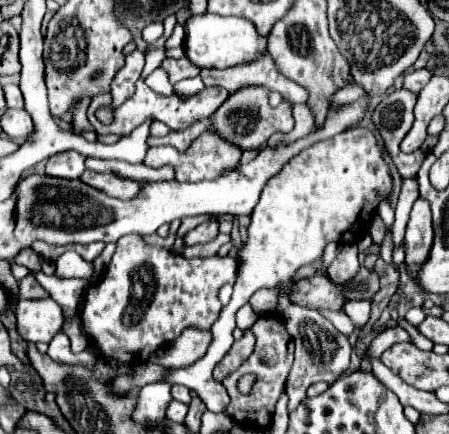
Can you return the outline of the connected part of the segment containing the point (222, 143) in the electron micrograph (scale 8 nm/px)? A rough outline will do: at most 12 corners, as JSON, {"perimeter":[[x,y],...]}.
{"perimeter":[[206,130],[184,154],[150,148],[144,164],[176,168],[178,182],[234,170],[242,150]]}

